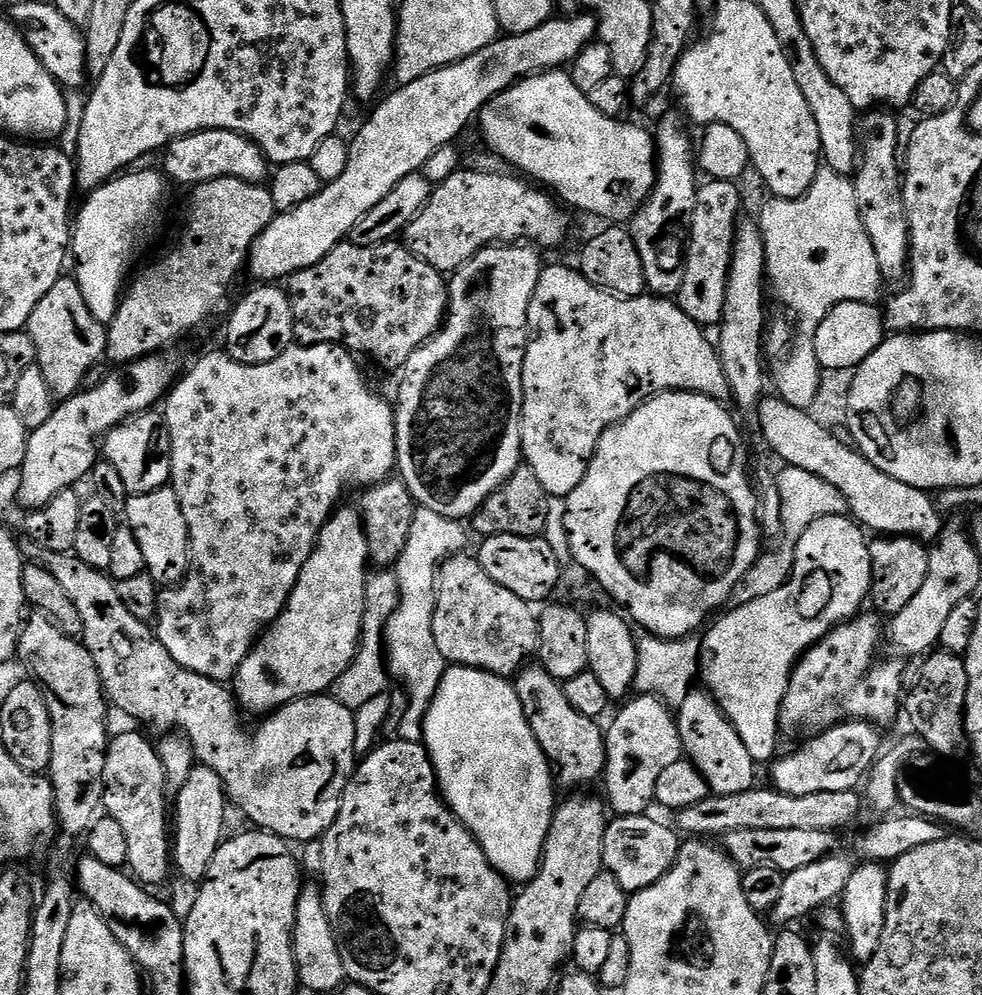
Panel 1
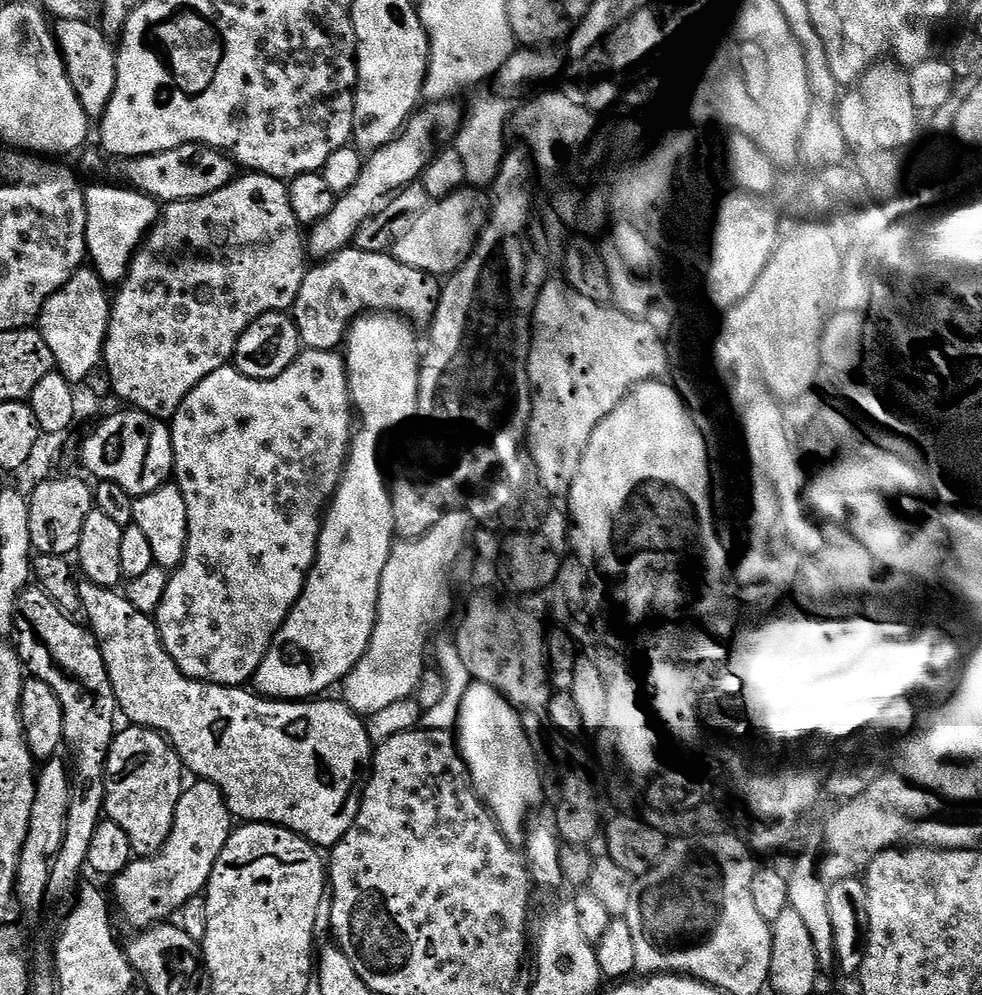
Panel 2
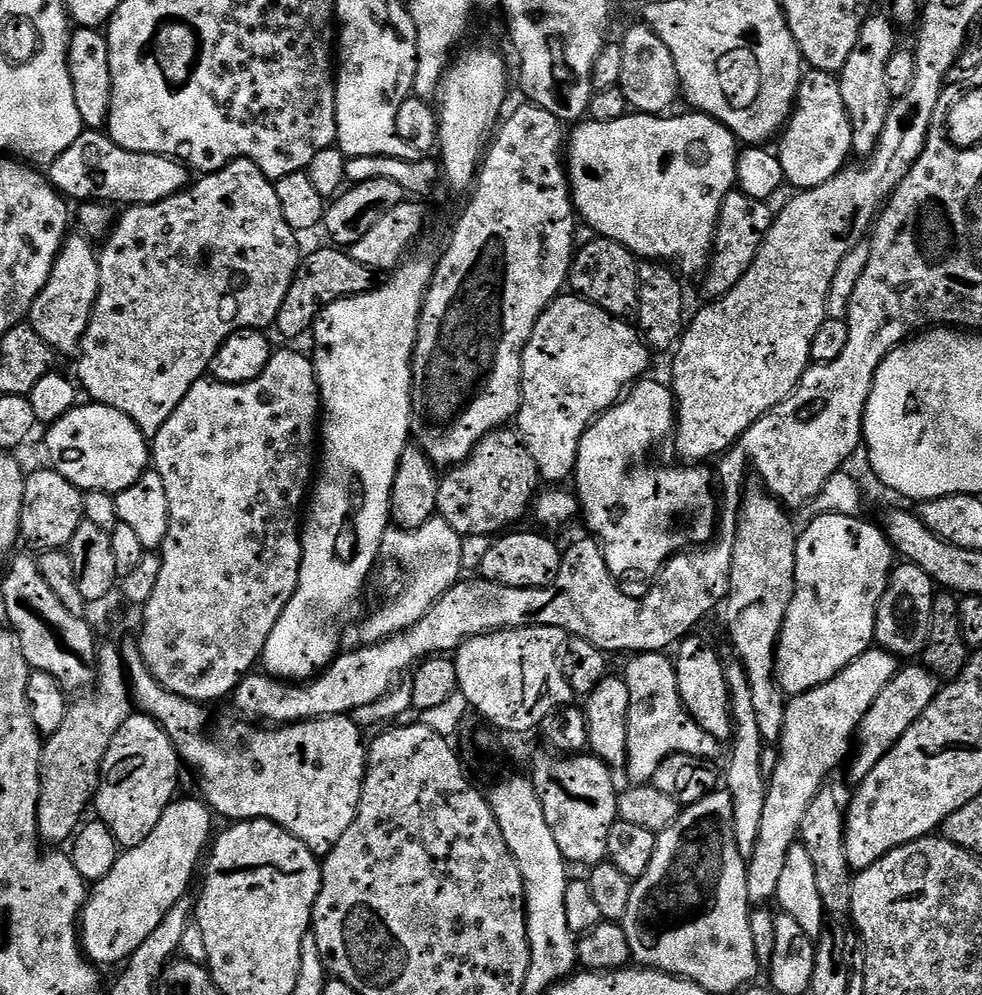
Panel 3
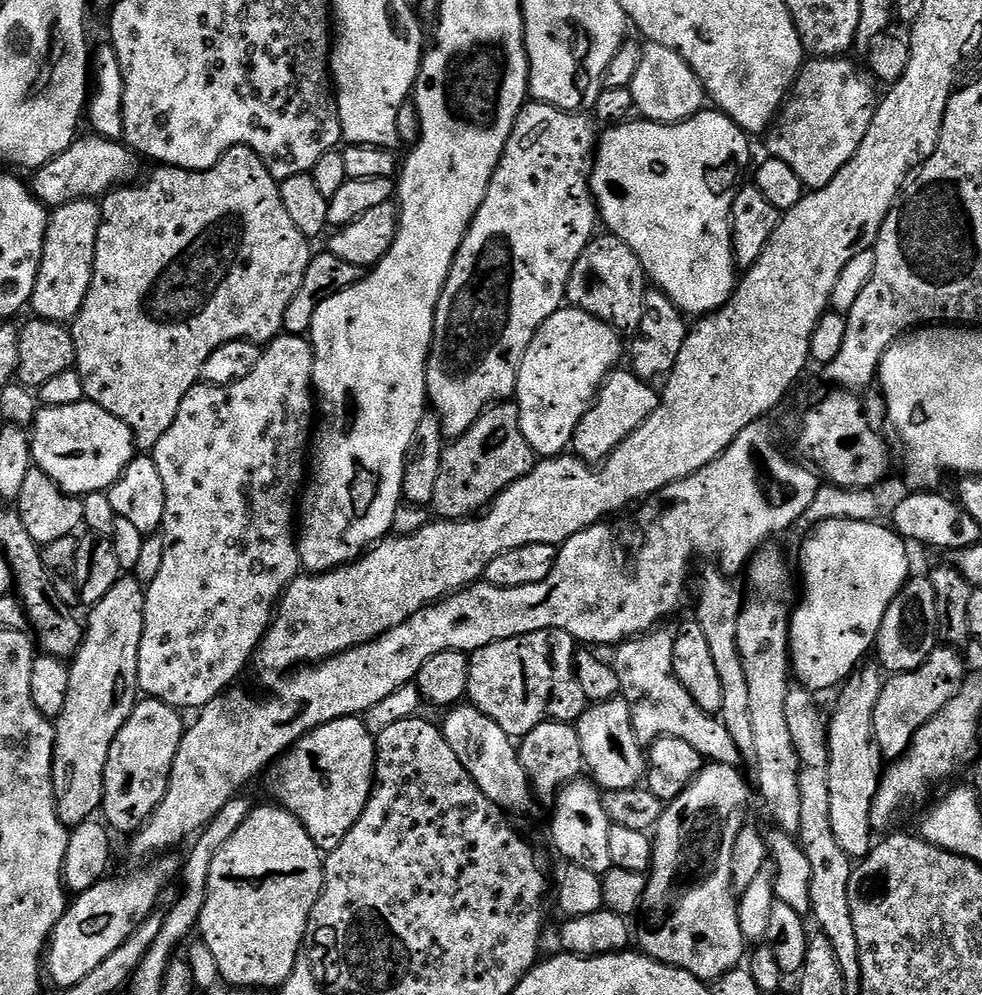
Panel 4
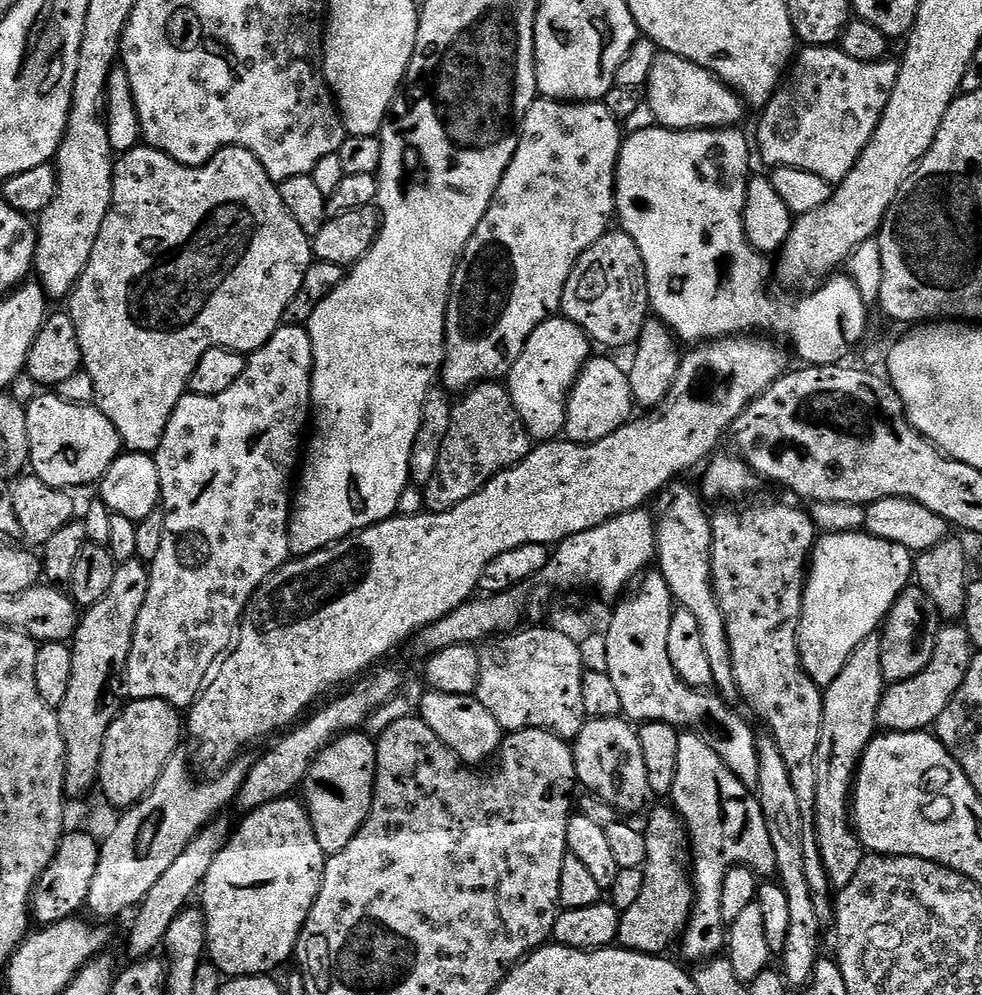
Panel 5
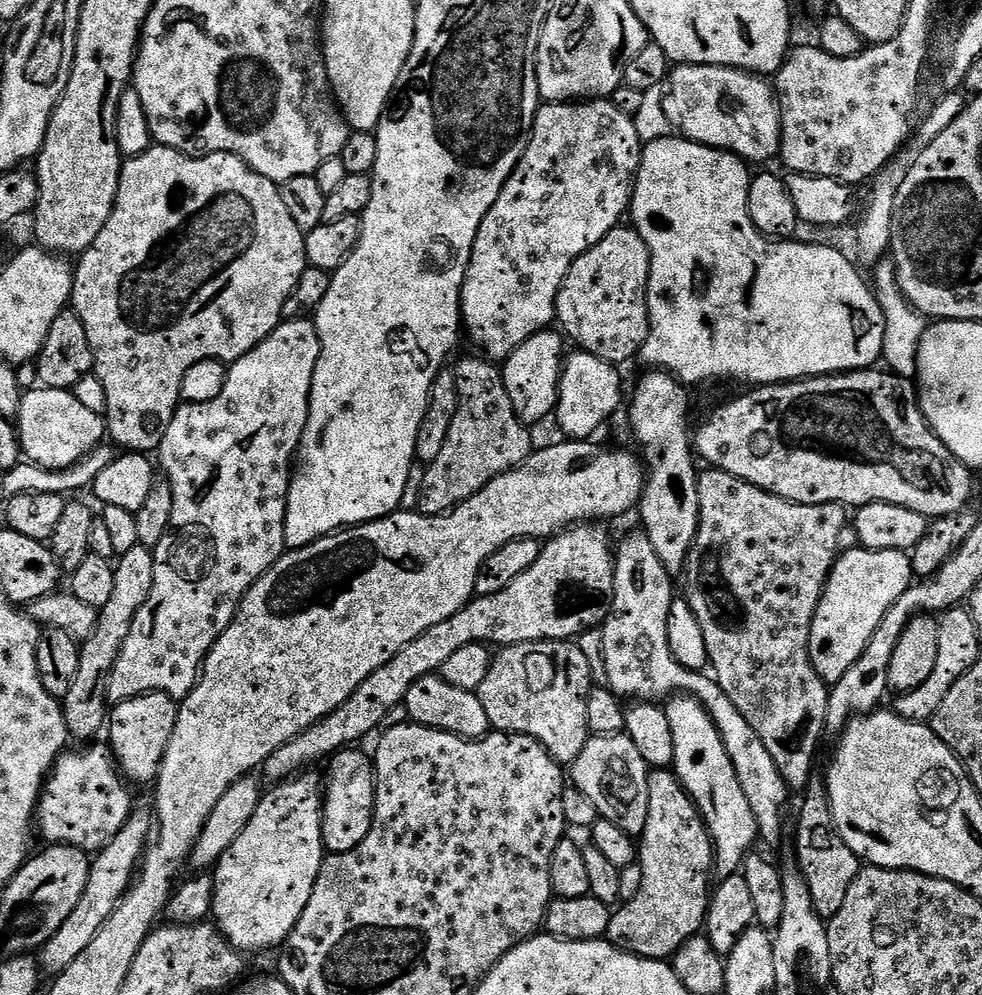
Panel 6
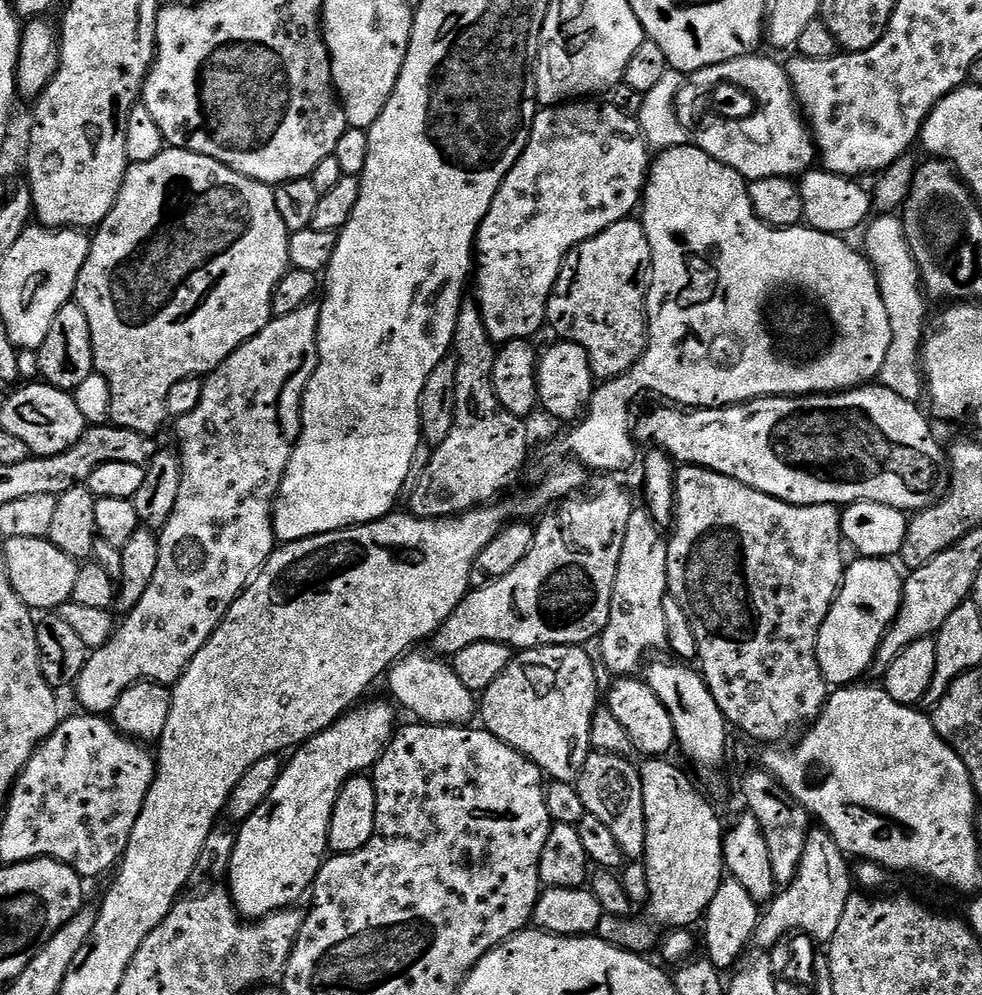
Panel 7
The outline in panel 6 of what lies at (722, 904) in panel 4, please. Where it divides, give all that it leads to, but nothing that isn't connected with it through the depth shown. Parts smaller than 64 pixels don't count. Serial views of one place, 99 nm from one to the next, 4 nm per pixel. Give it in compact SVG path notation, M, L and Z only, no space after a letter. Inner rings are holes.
M683 694L671 697L664 713L670 718L670 730L674 733L674 773L704 817L715 852L715 875L720 878L735 876L753 851L752 843L757 843L760 831L754 810L750 810L750 802L738 782L734 762L710 714L694 697Z

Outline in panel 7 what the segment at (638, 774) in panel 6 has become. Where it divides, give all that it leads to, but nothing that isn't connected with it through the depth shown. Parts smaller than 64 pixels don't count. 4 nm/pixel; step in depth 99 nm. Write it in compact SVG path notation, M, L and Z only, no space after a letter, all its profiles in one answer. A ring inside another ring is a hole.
M591 751L586 758L586 766L582 766L580 777L574 781L576 792L581 796L584 803L584 811L589 816L599 818L601 822L606 822L614 834L614 839L618 841L618 846L622 846L622 854L625 861L636 862L643 857L644 839L646 838L646 822L643 818L643 796L642 778L640 769L633 761L626 756L615 756L609 752Z

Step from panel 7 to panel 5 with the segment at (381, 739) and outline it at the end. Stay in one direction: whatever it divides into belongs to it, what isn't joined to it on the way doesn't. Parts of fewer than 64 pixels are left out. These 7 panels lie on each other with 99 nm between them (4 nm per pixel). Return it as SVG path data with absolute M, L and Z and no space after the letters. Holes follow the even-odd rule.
M299 799L275 800L247 813L243 819L229 835L227 846L214 858L214 866L210 866L198 896L208 935L207 959L228 978L267 976L293 959L300 931L324 881L326 857L322 846L318 846L308 809Z

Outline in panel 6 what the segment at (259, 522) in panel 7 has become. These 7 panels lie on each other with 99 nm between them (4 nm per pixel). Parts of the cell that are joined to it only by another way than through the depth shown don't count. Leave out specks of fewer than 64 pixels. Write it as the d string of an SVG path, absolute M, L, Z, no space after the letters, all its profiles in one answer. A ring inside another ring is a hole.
M284 320L254 350L250 350L242 358L231 361L228 368L226 386L222 386L222 394L214 398L214 402L205 404L184 404L177 408L170 422L170 430L166 430L166 438L162 438L158 449L160 464L164 467L163 475L167 477L173 488L173 516L170 518L168 533L154 549L154 590L150 590L150 598L146 598L146 606L138 610L138 618L134 618L134 626L130 626L130 634L126 634L126 642L122 642L122 650L114 662L114 670L108 679L108 702L115 706L130 698L138 698L142 694L161 692L179 702L194 690L204 666L208 652L218 642L218 638L230 626L244 601L244 596L270 569L280 560L286 551L284 543L284 523L286 522L286 502L288 487L292 481L293 464L300 447L300 439L306 430L308 421L308 399L312 389L314 370L320 357L320 339L315 323L307 320Z

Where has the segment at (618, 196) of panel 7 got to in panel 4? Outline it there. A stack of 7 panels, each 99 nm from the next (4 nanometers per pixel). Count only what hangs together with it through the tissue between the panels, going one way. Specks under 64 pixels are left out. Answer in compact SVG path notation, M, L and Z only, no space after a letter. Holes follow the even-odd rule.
M539 102L525 103L524 109L518 114L518 122L510 134L510 142L506 142L504 157L498 162L494 174L490 178L490 186L486 190L486 198L482 198L482 206L478 206L478 214L474 214L474 222L468 227L466 238L450 266L450 274L444 283L442 294L438 298L436 317L434 318L434 338L428 355L426 366L426 390L428 391L428 404L431 411L440 420L445 437L455 438L461 436L484 413L485 408L497 403L508 402L515 397L516 383L520 373L520 363L534 338L534 334L560 308L565 307L568 294L570 274L574 270L574 262L586 250L598 228L598 213L596 200L592 197L592 161L598 143L597 125L591 115L582 112L564 112L549 104Z

